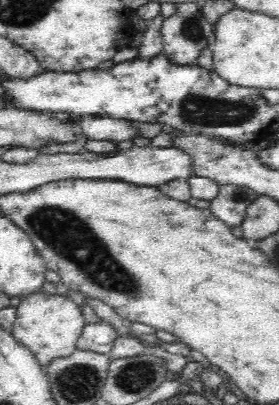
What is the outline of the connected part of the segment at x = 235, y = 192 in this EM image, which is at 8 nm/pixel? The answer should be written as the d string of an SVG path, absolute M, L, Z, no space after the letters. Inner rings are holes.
M229 184L219 185L217 195L209 210L229 227L241 224L246 208L259 196L251 188Z

